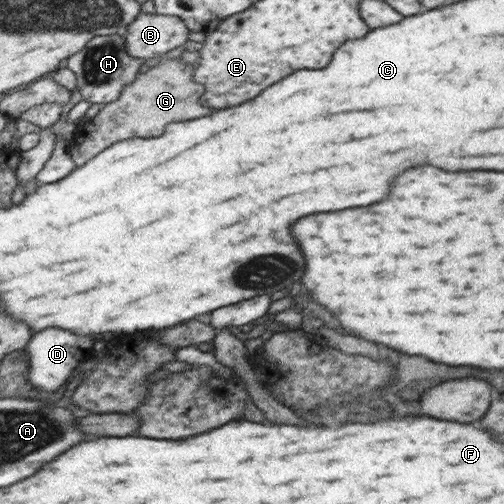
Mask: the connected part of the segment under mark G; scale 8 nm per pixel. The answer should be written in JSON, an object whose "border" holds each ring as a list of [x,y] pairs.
{"border":[[[162,58],[148,71],[138,73],[136,78],[123,88],[118,99],[105,104],[93,119],[77,128],[76,136],[69,145],[69,153],[76,166],[84,166],[84,163],[99,152],[120,140],[138,136],[160,136],[170,122],[206,116],[210,110],[202,102],[206,89],[195,80],[194,67],[195,64],[186,63],[182,58]]]}

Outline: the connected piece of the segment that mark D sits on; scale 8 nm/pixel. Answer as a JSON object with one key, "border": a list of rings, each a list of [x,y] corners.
{"border":[[[44,328],[36,332],[36,336],[32,336],[31,342],[25,348],[30,356],[30,368],[26,377],[30,378],[32,385],[44,391],[54,391],[64,383],[68,384],[74,376],[74,369],[80,365],[80,360],[92,348],[92,342],[92,338],[78,336],[62,328]]]}

